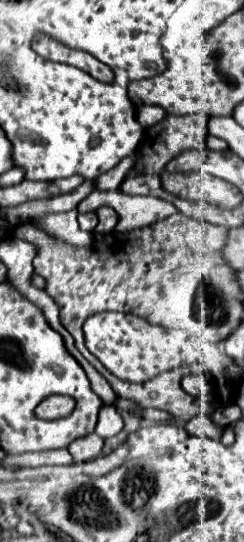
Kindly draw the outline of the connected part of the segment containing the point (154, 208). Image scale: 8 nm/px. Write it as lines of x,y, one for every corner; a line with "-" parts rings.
120,188
92,192
86,200
80,202
78,210
90,212
102,206
110,206
118,212
120,216
118,226
116,226
118,232
128,232
128,230
136,230
142,226
150,226
158,220
168,218
170,214
179,212
177,208
174,208
174,204
166,200
152,198
152,196
130,196
130,194
124,194

